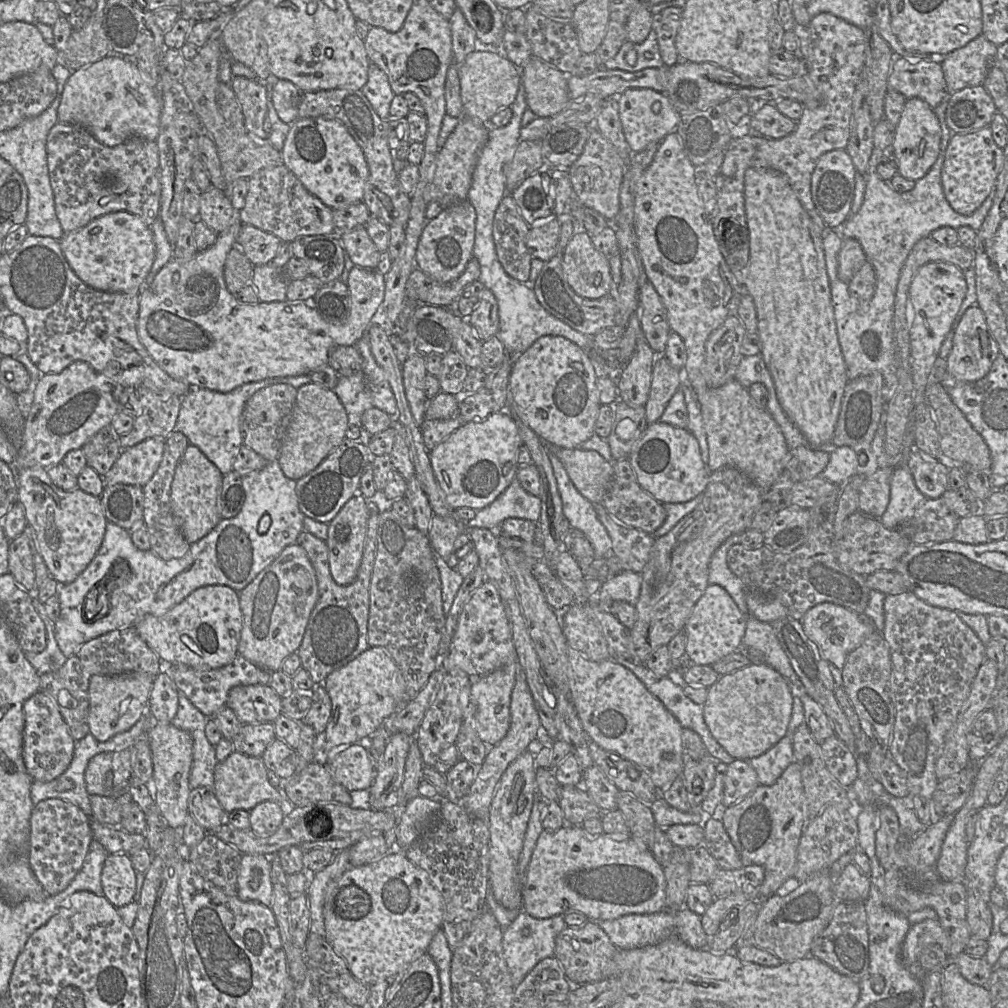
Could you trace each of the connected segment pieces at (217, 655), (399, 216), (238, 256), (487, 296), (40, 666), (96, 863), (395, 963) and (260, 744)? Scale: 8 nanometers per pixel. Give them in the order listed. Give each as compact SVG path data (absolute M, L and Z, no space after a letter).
M220 584L201 586L164 614L146 614L134 626L164 665L181 663L195 669L219 668L238 654L243 626L239 591Z
M348 88L303 92L299 103L299 118L317 117L333 118L343 123L361 147L369 168L363 201L371 216L377 217L388 226L406 227L410 218L411 197L403 191L399 173L394 169L394 154L389 146L389 122L379 117L361 89Z
M233 247L224 264L224 280L231 294L236 294L244 286L251 284L254 265L242 250Z
M489 289L483 290L478 305L467 321L481 341L496 336L499 330L498 304L494 294Z
M32 595L32 604L45 626L46 647L39 653L24 653L24 655L39 674L50 673L58 670L67 658L63 655L56 642L54 622L46 615L45 605L35 595Z
M92 840L88 853L79 872L62 892L55 895L60 895L60 898L65 898L65 900L73 893L78 891L87 891L99 897L104 896L101 884L101 872L107 855L108 852L104 849L104 847L98 841Z
M405 851L388 852L383 858L377 861L347 869L336 882L330 885L330 891L326 895L323 909L326 931L325 937L335 952L342 956L349 968L350 973L359 982L366 986L372 986L373 984L384 980L387 980L390 983L395 976L405 970L413 961L415 961L422 954L427 953L433 936L440 928L442 928L443 913L443 897L431 882L428 873L406 858Z
M273 723L243 724L232 739L232 744L235 752L251 757L261 757L275 739Z

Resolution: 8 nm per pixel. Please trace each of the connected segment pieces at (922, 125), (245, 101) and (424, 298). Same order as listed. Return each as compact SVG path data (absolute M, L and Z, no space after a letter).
M920 98L907 99L900 120L895 126L895 137L890 149L898 174L911 180L925 176L938 158L941 135L941 126L933 108Z
M233 76L230 86L241 106L246 131L258 138L268 139L269 134L263 130L268 110L265 83Z
M472 257L462 275L449 283L441 283L419 268L415 268L406 283L406 298L454 310L454 305L462 290L480 277L480 265Z

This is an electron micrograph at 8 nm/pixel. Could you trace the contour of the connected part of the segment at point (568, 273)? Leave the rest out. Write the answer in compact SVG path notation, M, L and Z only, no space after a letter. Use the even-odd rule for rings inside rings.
M582 228L565 247L562 268L568 284L579 296L597 299L614 290L609 259L594 247L591 235Z

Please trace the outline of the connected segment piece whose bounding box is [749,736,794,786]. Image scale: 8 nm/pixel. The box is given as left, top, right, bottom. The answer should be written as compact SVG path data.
M784 736L764 754L749 760L760 785L773 785L794 761L792 737Z

